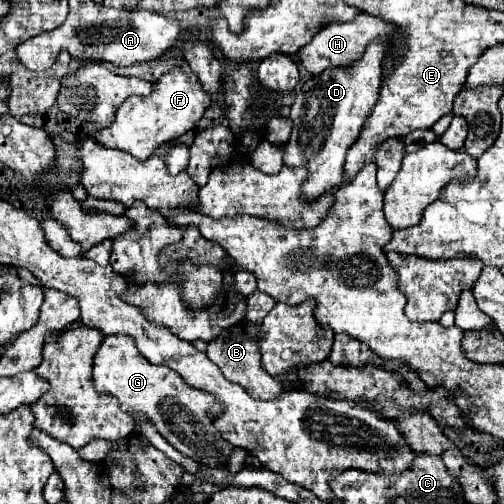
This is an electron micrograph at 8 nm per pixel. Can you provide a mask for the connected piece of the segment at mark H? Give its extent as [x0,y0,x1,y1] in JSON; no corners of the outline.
[297,11,393,75]

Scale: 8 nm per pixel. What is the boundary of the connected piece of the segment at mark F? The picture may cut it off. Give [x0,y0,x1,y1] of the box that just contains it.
[91,69,211,161]

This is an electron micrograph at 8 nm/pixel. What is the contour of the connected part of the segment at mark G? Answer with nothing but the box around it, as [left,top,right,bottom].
[93,335,233,467]

